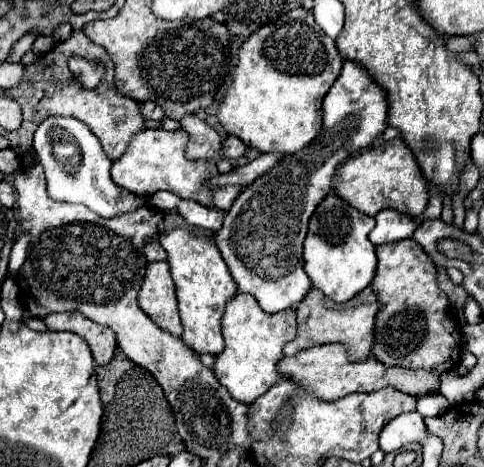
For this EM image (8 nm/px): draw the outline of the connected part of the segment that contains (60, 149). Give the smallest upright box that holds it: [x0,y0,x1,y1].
[34,115,146,217]

